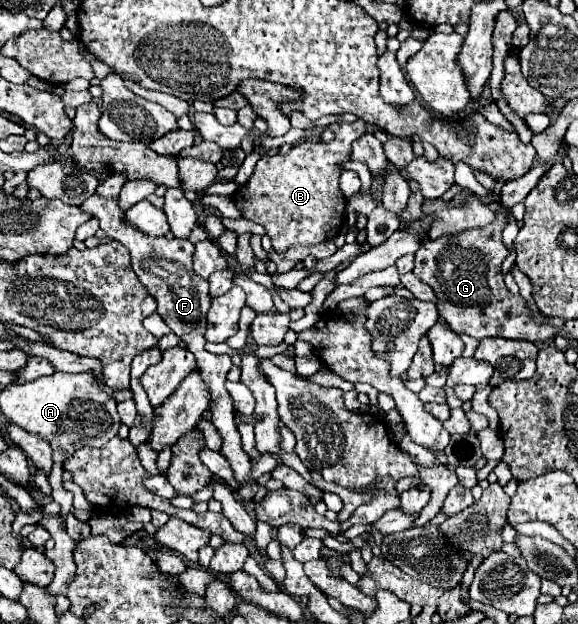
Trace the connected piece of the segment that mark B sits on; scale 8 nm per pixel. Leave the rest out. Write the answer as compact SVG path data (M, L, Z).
M365 121L333 123L329 129L335 133L331 143L297 143L285 155L261 157L251 179L235 193L235 205L241 215L265 227L277 253L297 243L317 245L319 241L327 241L345 223L345 197L339 191L341 165L351 159L351 143L365 133Z

